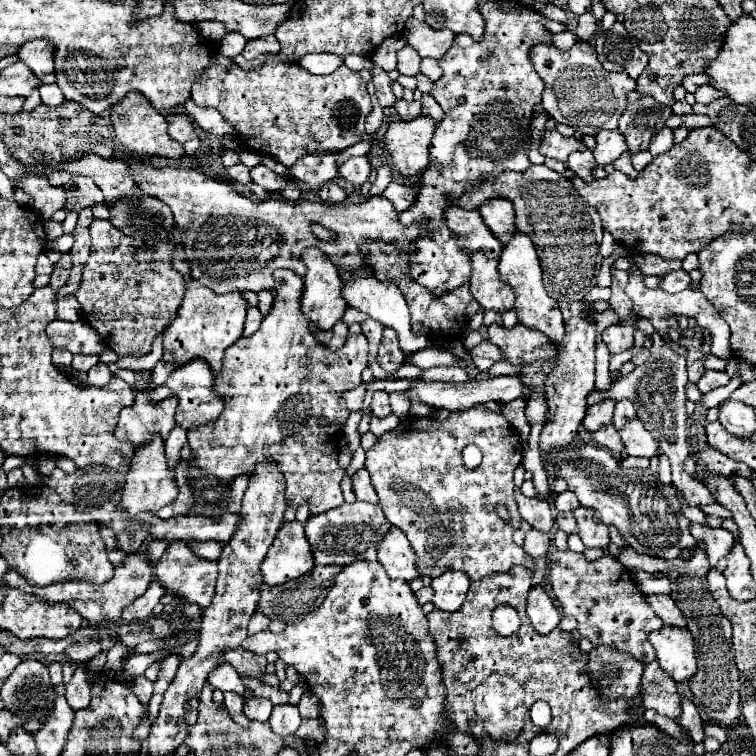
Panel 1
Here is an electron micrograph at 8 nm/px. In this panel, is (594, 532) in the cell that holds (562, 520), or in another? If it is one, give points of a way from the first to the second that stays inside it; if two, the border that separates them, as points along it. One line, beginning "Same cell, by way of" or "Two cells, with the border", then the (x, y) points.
Two cells, with the border (573, 512), (579, 529), (578, 534)

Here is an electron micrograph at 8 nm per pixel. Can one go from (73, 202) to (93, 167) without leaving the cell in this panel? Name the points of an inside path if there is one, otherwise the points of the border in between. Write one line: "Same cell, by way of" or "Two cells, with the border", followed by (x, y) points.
Two cells, with the border (73, 176), (88, 176), (89, 178), (92, 178), (93, 182), (96, 183), (96, 185), (100, 187), (100, 189), (102, 190), (105, 199), (105, 204)

